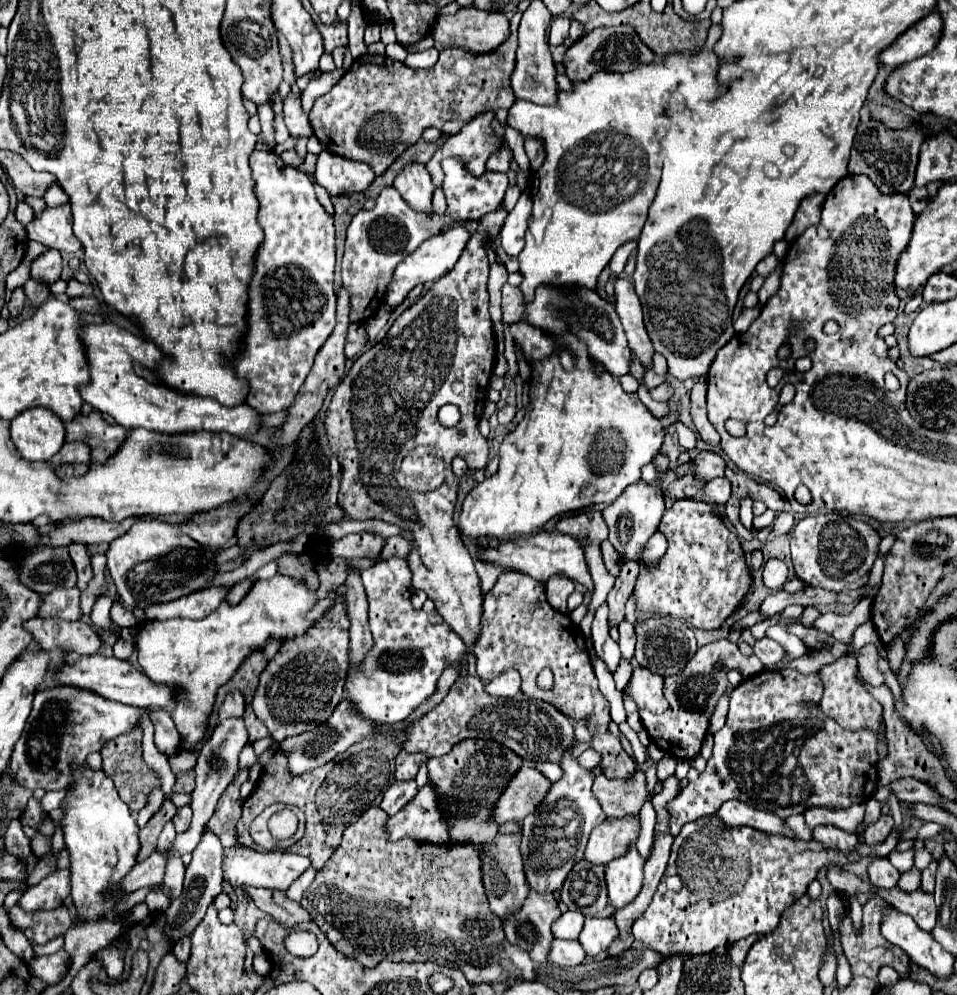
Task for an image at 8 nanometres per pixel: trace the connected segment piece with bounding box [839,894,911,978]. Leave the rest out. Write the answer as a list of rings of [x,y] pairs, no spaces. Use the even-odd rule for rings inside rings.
[[[877,894],[873,898],[869,898],[863,904],[863,922],[861,922],[861,930],[857,930],[851,922],[849,916],[845,916],[839,922],[839,936],[841,936],[841,946],[843,946],[843,954],[851,964],[851,972],[853,976],[867,976],[867,978],[877,978],[879,970],[883,966],[891,966],[897,970],[897,974],[901,978],[909,978],[911,974],[911,958],[907,958],[907,954],[903,954],[903,950],[899,950],[899,946],[891,946],[891,942],[887,942],[881,936],[881,922],[883,922],[883,910],[885,908],[893,908],[889,902],[885,902],[883,898],[879,898]]]

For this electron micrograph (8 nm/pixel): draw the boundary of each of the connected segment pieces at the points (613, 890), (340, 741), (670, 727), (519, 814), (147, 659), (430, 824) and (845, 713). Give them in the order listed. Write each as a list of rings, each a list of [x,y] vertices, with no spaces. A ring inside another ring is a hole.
[[[631,846],[625,856],[607,864],[605,880],[609,902],[615,906],[615,910],[627,906],[627,902],[633,902],[635,894],[639,894],[643,886],[643,864],[645,860],[639,856],[635,846]]]
[[[341,700],[327,724],[323,722],[323,726],[317,726],[315,730],[309,730],[307,734],[295,734],[291,738],[285,738],[279,744],[279,750],[283,750],[283,754],[287,754],[291,774],[299,776],[299,774],[305,774],[307,770],[325,766],[337,754],[345,752],[351,744],[361,742],[363,738],[375,738],[375,734],[379,734],[379,726],[367,722],[367,718],[359,718],[359,714],[355,714],[355,708],[351,706],[351,702]]]
[[[717,640],[699,648],[681,674],[665,678],[665,698],[669,702],[669,708],[663,714],[651,714],[649,710],[639,710],[645,730],[661,750],[675,756],[677,760],[693,760],[699,754],[717,700],[725,692],[731,694],[733,690],[727,680],[727,672],[731,669],[739,670],[743,678],[747,679],[762,672],[763,665],[759,658],[755,658],[755,654],[743,656],[737,644],[729,640]],[[717,664],[721,664],[721,668],[717,668]]]
[[[525,762],[525,766],[511,778],[509,786],[495,802],[491,814],[495,824],[503,826],[511,820],[521,822],[535,806],[539,806],[543,796],[547,796],[551,784],[553,782],[545,774],[541,774],[533,764]]]
[[[277,574],[269,580],[257,580],[239,604],[231,606],[229,602],[221,602],[221,606],[203,620],[175,618],[139,624],[137,650],[143,672],[153,682],[173,684],[181,690],[177,706],[171,712],[183,740],[181,748],[193,748],[205,736],[217,688],[233,678],[249,654],[263,650],[273,640],[287,642],[305,634],[305,630],[323,618],[339,596],[337,590],[331,590],[321,600],[317,598],[317,590],[311,590],[305,582],[295,582],[293,578]]]
[[[427,782],[399,814],[385,820],[385,832],[391,840],[409,836],[411,840],[429,844],[451,842],[451,826],[445,822],[445,814],[439,808],[439,794],[431,782]]]
[[[843,656],[833,664],[827,664],[821,668],[821,678],[825,684],[825,692],[821,698],[821,710],[829,716],[833,716],[839,726],[847,728],[847,730],[859,730],[863,726],[873,728],[875,732],[879,732],[879,724],[881,724],[881,704],[855,680],[857,674],[857,660],[853,656]]]

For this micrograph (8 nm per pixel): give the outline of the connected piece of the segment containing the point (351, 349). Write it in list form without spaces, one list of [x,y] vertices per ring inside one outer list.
[[[355,322],[349,326],[349,334],[347,334],[347,344],[345,344],[345,356],[353,358],[355,354],[359,354],[363,350],[363,346],[367,344],[367,334],[365,334],[365,324],[363,322]]]

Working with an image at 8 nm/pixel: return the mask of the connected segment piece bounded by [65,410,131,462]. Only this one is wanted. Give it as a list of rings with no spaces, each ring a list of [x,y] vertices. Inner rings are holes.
[[[93,410],[89,416],[77,414],[71,422],[65,424],[67,436],[65,440],[83,440],[89,442],[91,448],[91,462],[107,462],[119,446],[123,446],[125,438],[131,434],[129,428],[123,428],[119,424],[107,424],[103,416]]]

